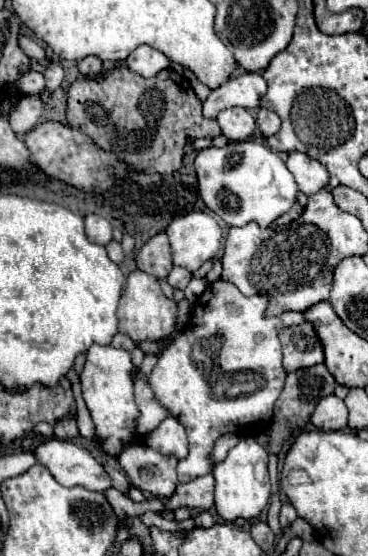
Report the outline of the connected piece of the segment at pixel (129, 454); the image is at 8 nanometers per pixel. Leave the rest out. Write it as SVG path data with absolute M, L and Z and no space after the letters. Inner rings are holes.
M143 443L127 447L119 457L119 467L131 485L155 497L171 497L175 493L177 463L177 457L153 451Z

